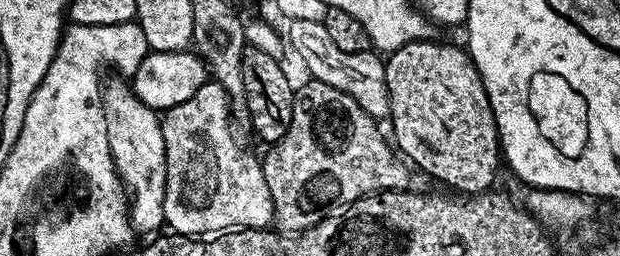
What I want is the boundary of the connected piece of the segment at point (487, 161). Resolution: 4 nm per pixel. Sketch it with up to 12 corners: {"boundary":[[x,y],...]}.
{"boundary":[[467,49],[387,55],[391,137],[415,169],[475,196],[502,166]]}

